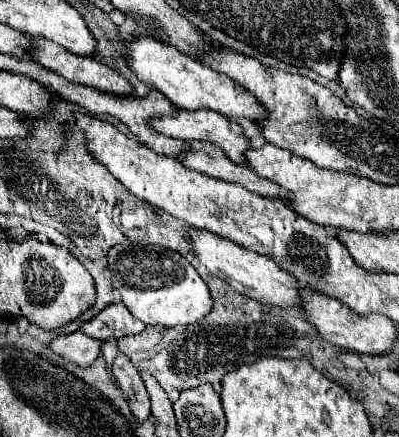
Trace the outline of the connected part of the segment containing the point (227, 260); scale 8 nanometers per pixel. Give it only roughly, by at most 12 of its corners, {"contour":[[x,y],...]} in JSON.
{"contour":[[189,230],[205,268],[239,294],[299,308],[287,270],[231,240]]}

